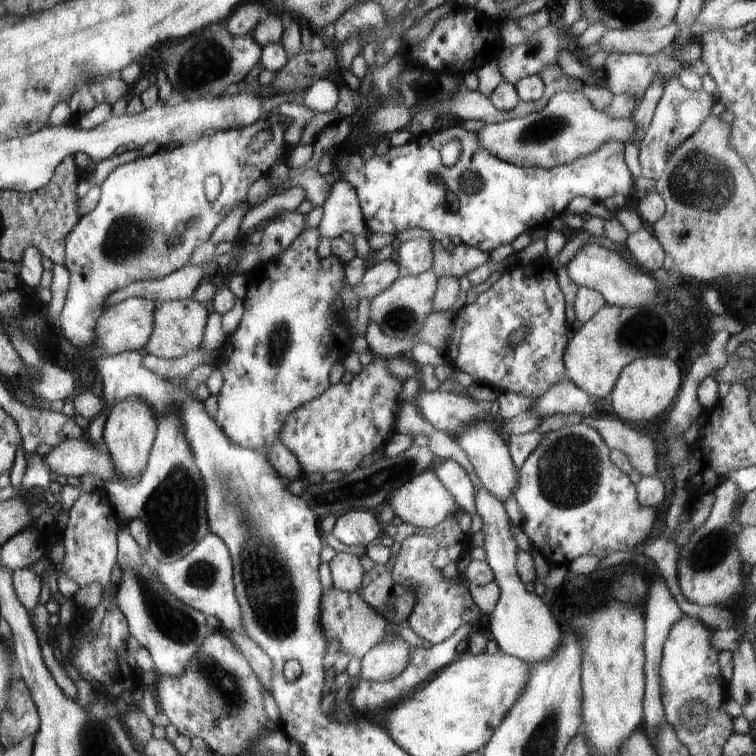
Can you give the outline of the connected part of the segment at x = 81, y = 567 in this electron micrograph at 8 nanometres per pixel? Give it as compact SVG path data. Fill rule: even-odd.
M106 488L84 493L67 514L66 546L67 558L62 570L74 577L83 589L100 582L103 586L118 581L119 575L119 532L122 522L113 507Z

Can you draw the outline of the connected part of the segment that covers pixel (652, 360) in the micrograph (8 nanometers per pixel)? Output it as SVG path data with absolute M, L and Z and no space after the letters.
M664 356L642 357L633 360L621 372L612 392L612 408L616 416L628 422L650 422L660 416L676 398L682 382L678 366L670 358Z

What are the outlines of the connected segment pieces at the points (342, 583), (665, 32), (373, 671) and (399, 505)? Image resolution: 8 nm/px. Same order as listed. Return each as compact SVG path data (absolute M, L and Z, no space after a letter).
M337 552L329 566L334 587L348 592L360 592L365 572L358 555Z
M677 22L668 27L646 31L609 30L602 36L601 50L608 53L638 53L653 55L664 51L677 36Z
M396 636L377 644L362 658L360 678L382 682L398 678L410 662L409 647L407 641Z
M424 471L422 474L410 479L400 488L392 492L387 504L394 508L394 512L403 522L414 524L420 528L436 528L444 523L446 519L460 514L460 506L454 500L454 496L445 487L445 484L440 480L437 474L433 471Z

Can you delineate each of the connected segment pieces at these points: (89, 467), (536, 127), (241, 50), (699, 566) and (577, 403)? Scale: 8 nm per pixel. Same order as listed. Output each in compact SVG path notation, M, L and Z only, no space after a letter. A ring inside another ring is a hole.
M84 438L68 439L46 456L53 476L86 476L86 474L98 474L104 482L114 479L121 480L115 472L111 454L104 442L101 450L94 446L93 442L88 442Z
M561 91L559 93L556 93L550 97L548 104L546 104L546 106L542 110L533 112L532 114L523 117L511 118L501 123L484 123L482 125L482 128L480 130L477 130L476 133L477 141L479 142L481 147L488 151L492 156L498 157L498 160L506 161L507 163L513 165L522 165L523 167L540 167L543 169L551 169L558 165L565 165L574 162L579 158L584 158L585 156L594 154L605 142L608 141L620 141L625 143L634 142L639 138L639 128L637 127L637 124L632 117L623 119L609 117L605 112L597 110L594 105L590 103L590 101L588 101L588 98L586 97L586 95L584 95L583 92L578 91Z
M226 22L212 23L208 28L202 28L202 32L186 38L182 42L176 42L176 50L172 50L172 54L168 52L164 58L164 70L173 88L182 93L186 100L197 101L206 95L219 97L240 81L249 80L260 68L261 45L254 40L252 31L244 36L233 37L226 30Z
M729 479L713 491L716 496L713 508L706 521L690 535L687 546L680 553L677 579L684 596L694 604L724 607L732 598L742 594L742 555L737 545L737 536L743 530L740 520L732 517L738 504L744 503L746 492Z
M571 380L558 383L550 388L540 399L534 401L532 408L541 418L552 414L581 414L584 417L594 414L597 409L596 400L586 394Z

